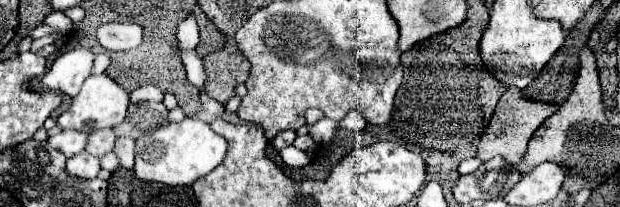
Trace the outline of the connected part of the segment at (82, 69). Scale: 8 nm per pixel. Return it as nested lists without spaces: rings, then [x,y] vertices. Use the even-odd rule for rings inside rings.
[[[84,47],[70,49],[54,61],[52,69],[46,75],[42,75],[42,79],[34,79],[30,83],[30,89],[32,91],[52,89],[52,91],[74,97],[80,91],[84,79],[90,75],[92,59],[94,59],[92,51]]]

